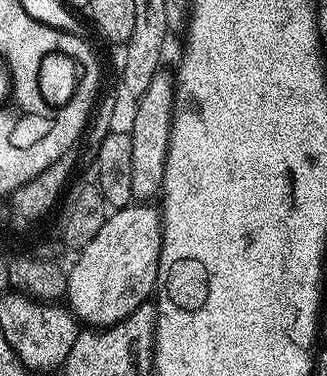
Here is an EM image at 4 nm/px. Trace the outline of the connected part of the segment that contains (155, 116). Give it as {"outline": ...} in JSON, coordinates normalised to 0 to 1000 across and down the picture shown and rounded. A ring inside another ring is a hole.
{"outline":[[[486,186],[462,207],[425,282],[413,293],[413,335],[394,348],[407,370],[401,399],[401,505],[410,524],[431,537],[456,537],[468,519],[489,513],[505,495],[517,383],[526,367],[541,229],[526,189]]]}

